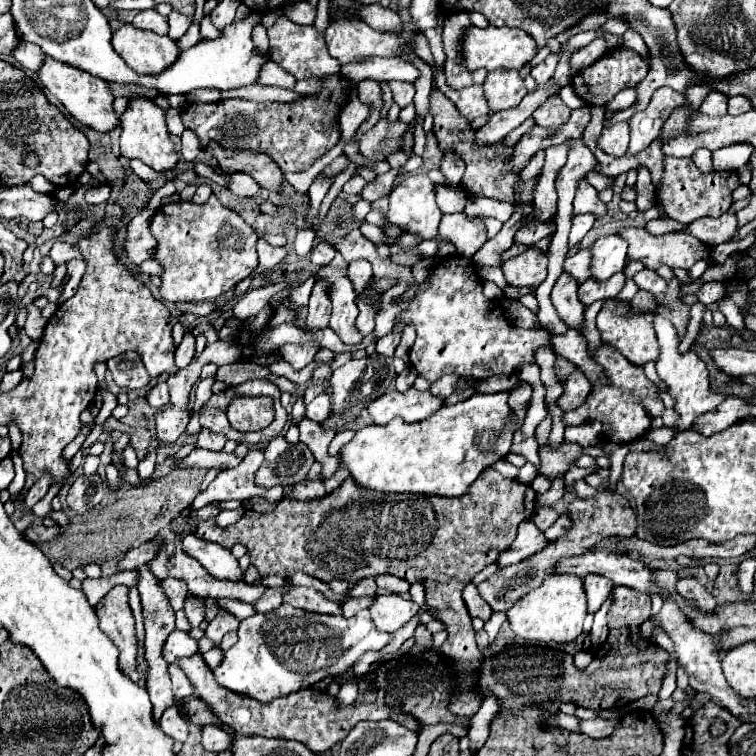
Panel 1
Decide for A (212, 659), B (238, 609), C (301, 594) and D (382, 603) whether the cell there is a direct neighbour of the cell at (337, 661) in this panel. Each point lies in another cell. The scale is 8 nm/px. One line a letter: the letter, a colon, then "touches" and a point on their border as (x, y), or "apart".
A: touches (220, 663)
B: touches (248, 616)
C: touches (309, 610)
D: touches (375, 626)

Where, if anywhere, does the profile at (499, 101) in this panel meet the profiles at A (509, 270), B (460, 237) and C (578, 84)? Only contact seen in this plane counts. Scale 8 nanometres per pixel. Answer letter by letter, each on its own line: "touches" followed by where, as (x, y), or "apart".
A: apart
B: apart
C: apart

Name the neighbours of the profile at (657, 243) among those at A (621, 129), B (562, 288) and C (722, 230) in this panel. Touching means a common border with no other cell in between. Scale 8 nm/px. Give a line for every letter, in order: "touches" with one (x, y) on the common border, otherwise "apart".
A: apart
B: apart
C: touches (696, 238)

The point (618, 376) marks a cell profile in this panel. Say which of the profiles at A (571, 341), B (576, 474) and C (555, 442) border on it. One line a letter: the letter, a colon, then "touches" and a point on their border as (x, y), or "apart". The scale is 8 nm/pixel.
A: touches (596, 364)
B: apart
C: touches (562, 421)

